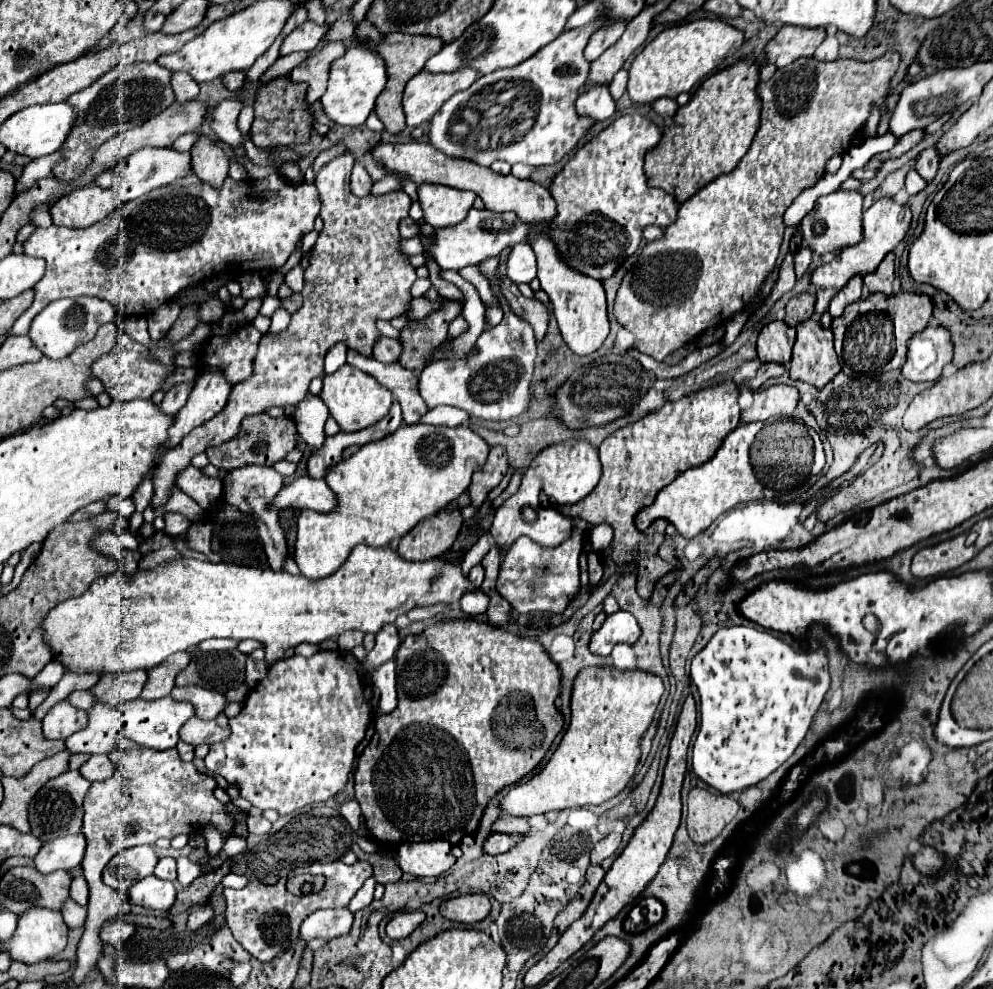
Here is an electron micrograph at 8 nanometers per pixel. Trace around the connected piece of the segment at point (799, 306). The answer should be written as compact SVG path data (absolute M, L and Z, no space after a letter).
M803 292L789 300L785 314L785 324L797 326L805 320L809 320L815 314L815 292Z

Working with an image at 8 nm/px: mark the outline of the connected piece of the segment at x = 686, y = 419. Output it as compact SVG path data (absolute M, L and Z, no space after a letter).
M727 380L717 386L701 388L699 392L687 394L679 400L665 402L661 410L651 412L645 418L609 434L599 446L603 476L597 488L585 496L581 504L561 508L565 516L581 518L591 526L597 526L601 522L613 526L615 536L607 554L619 566L637 562L637 594L645 600L651 598L655 584L665 574L681 568L681 562L677 558L667 562L657 554L669 526L665 518L655 520L645 532L639 532L635 528L633 518L643 506L649 506L655 500L657 492L663 486L671 484L687 468L705 464L719 450L725 436L739 426L737 396L737 384L733 380Z

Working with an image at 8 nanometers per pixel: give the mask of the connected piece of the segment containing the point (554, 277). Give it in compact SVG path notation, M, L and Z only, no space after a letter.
M531 232L531 248L535 250L537 256L537 268L539 268L537 278L541 282L541 288L551 298L551 308L559 322L565 344L577 356L587 356L599 350L609 334L607 298L603 284L575 270L569 270L569 266L557 256L557 250L553 248L553 242L547 236L541 236L539 232Z

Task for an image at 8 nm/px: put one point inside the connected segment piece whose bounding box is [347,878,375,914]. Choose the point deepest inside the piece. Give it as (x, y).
(364, 895)

